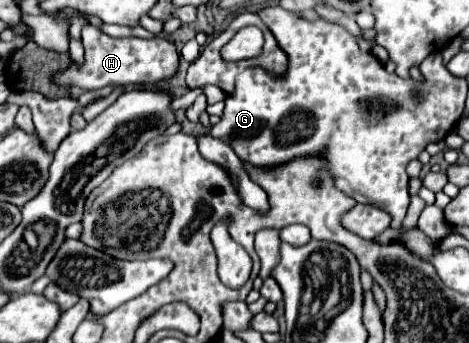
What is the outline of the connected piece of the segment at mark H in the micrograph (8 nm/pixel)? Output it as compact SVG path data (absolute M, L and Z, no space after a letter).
M96 26L82 30L84 62L82 66L70 62L70 66L52 76L58 86L78 86L82 90L98 90L104 86L158 86L162 80L170 80L178 68L176 46L166 36L154 38L115 38L106 36Z

